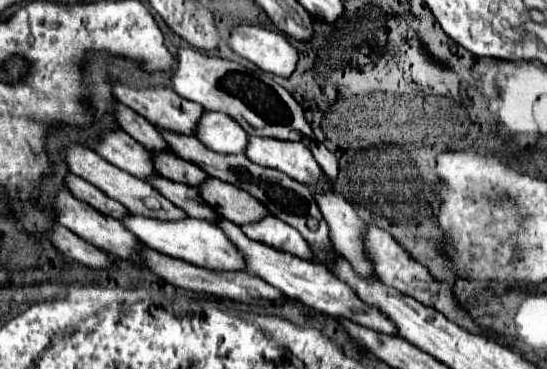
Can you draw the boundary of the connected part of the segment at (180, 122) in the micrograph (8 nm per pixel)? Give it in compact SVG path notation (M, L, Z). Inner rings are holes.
M114 85L114 93L120 103L148 119L154 127L194 135L194 125L202 117L204 109L198 103L178 97L172 89L136 89L126 85Z

